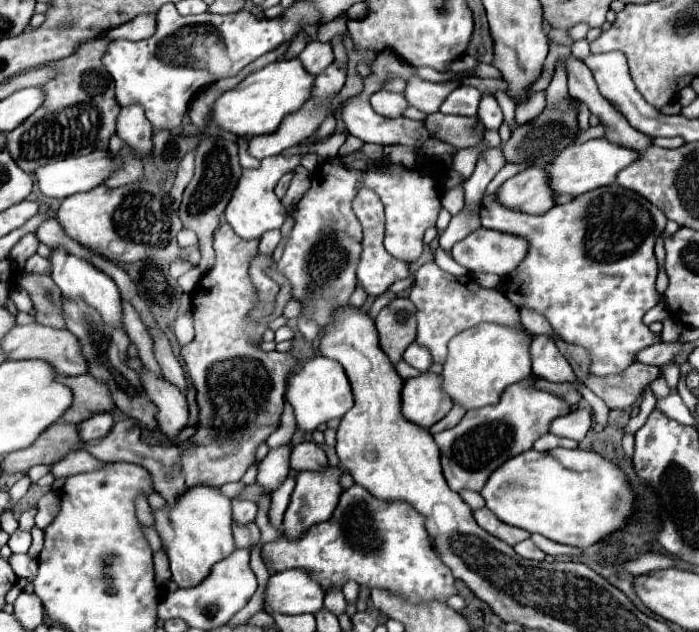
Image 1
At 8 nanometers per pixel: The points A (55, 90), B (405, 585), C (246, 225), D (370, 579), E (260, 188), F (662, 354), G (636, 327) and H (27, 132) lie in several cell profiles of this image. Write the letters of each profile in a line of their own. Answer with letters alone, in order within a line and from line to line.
A H
B D
C E
F
G

